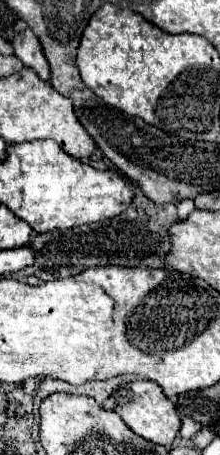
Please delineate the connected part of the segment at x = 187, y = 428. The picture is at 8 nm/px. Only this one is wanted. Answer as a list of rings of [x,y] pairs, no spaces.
[[[186,417],[186,419],[182,419],[182,429],[180,429],[180,437],[184,437],[184,439],[190,439],[194,433],[198,433],[202,429],[202,425],[200,423],[196,423],[196,421],[192,421],[190,417]]]

